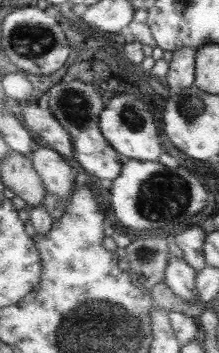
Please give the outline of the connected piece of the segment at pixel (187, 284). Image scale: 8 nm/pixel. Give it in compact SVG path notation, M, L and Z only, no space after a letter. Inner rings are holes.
M173 255L167 260L164 272L163 282L166 286L179 297L182 297L185 301L195 303L197 296L195 292L195 270L186 264L186 261L180 257L174 257Z

